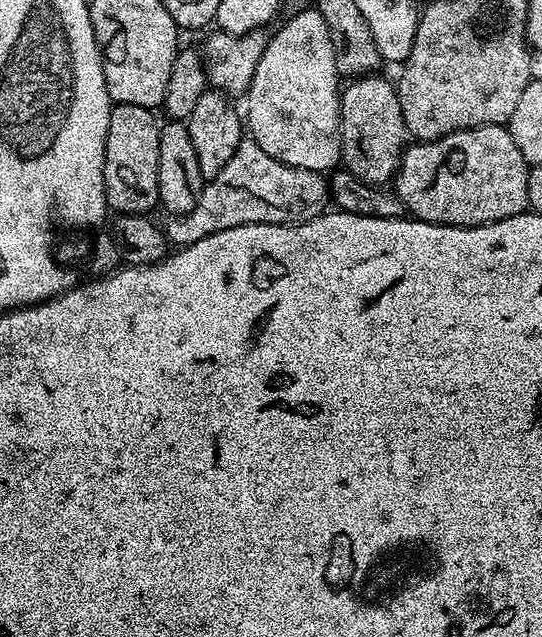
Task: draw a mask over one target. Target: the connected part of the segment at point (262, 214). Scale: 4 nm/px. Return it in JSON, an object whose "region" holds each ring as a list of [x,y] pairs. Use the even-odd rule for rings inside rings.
{"region":[[[245,138],[240,142],[233,158],[229,158],[229,162],[225,162],[225,170],[221,170],[221,174],[217,174],[217,178],[204,183],[199,200],[193,206],[193,210],[186,212],[183,216],[168,219],[165,231],[167,239],[172,245],[186,246],[201,238],[209,238],[209,234],[217,234],[221,230],[229,230],[233,226],[242,224],[304,224],[323,215],[328,208],[329,184],[324,173],[287,165],[267,154],[257,141]]]}

